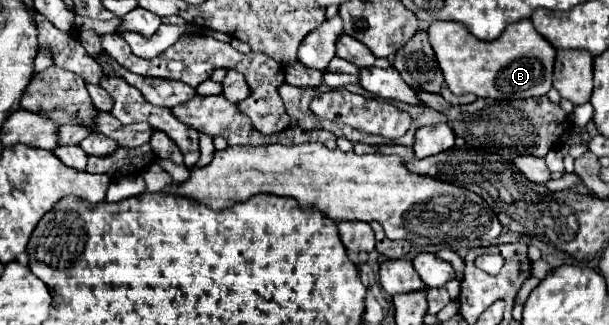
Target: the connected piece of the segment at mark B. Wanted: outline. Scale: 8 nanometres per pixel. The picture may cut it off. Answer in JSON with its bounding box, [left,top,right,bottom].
[427,20,555,100]

